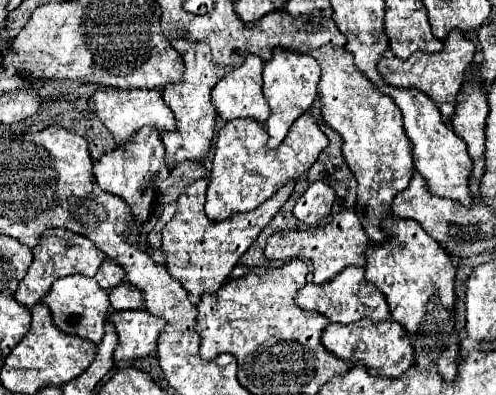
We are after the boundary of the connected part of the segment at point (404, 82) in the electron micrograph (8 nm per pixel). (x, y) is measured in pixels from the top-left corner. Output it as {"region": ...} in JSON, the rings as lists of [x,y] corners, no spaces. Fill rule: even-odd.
{"region":[[[453,30],[447,40],[443,40],[443,52],[439,54],[427,54],[427,52],[415,52],[409,60],[401,60],[393,54],[385,54],[379,64],[377,64],[377,72],[381,74],[381,78],[395,88],[415,88],[423,94],[427,94],[437,108],[441,110],[443,120],[451,120],[451,116],[455,114],[455,98],[457,92],[461,90],[461,84],[465,80],[465,72],[473,62],[473,54],[477,50],[477,46],[467,40],[461,32]]]}

